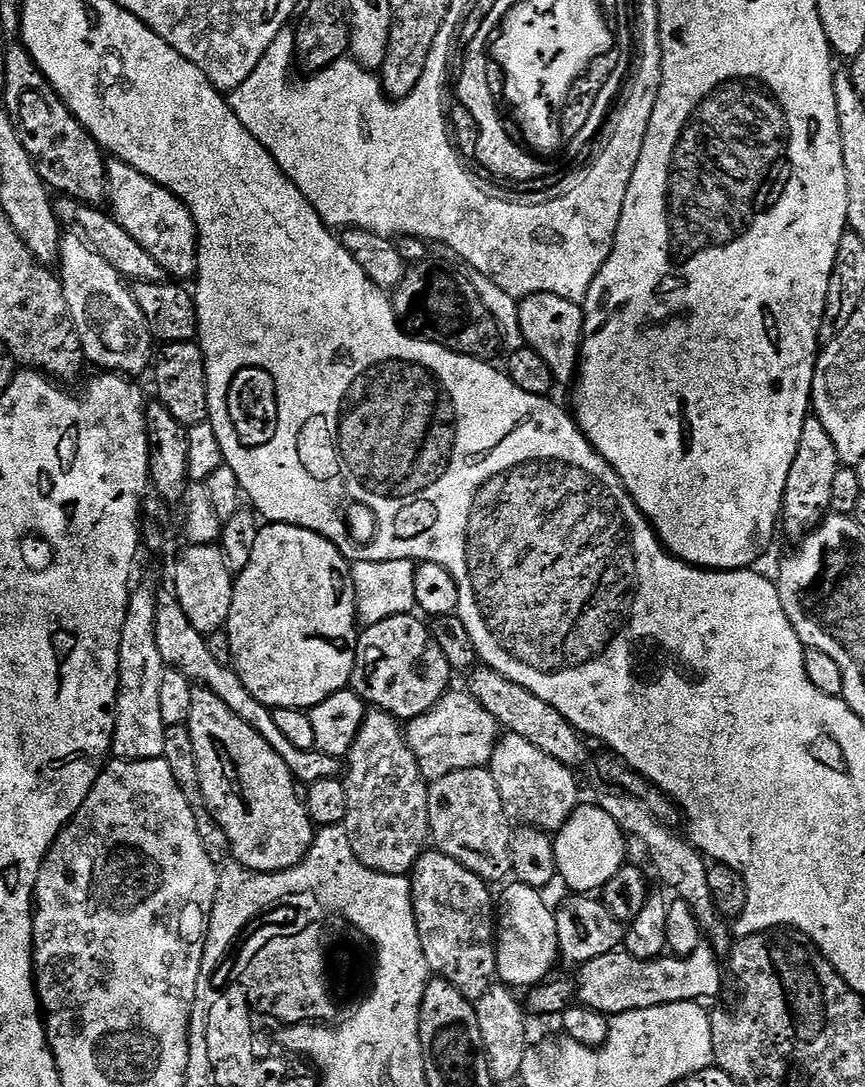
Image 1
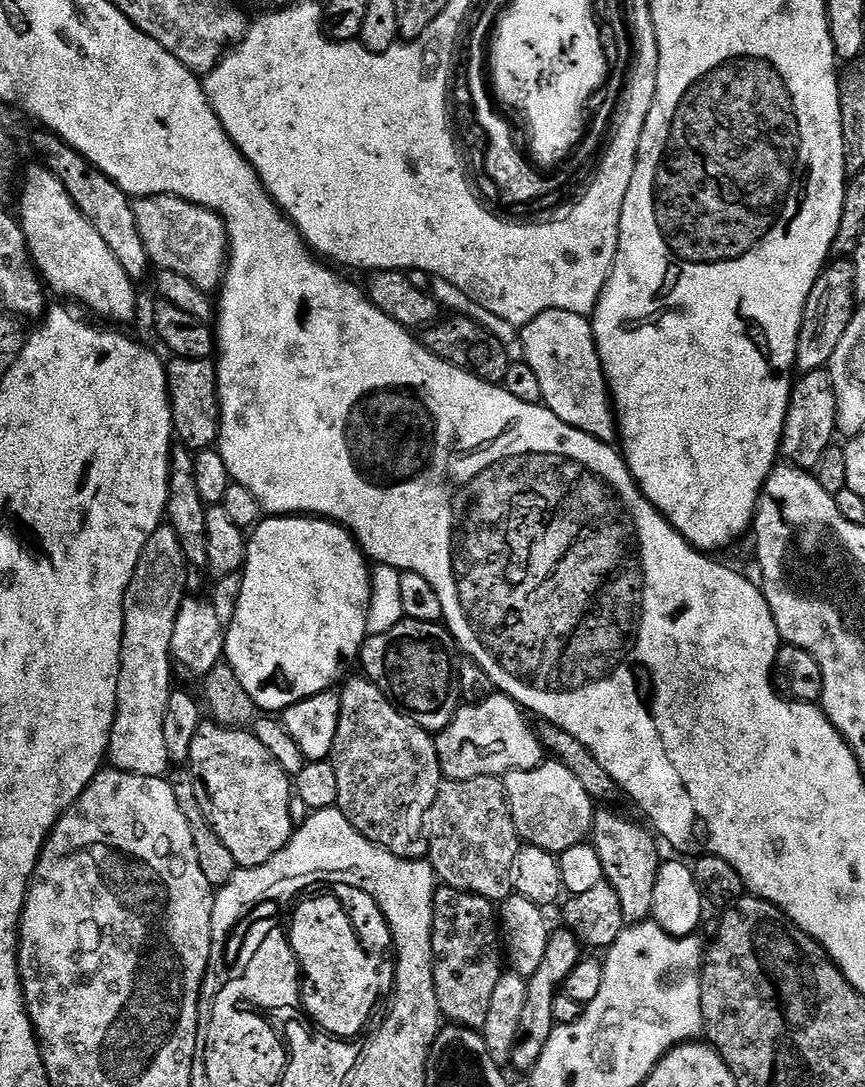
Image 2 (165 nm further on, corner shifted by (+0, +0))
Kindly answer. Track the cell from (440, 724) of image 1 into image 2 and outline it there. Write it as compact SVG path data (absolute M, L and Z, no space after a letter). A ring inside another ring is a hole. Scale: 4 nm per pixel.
M503 694L485 696L488 697L477 704L465 703L435 737L444 780L469 780L483 776L503 778L514 770L534 770L542 762L542 745L537 729L528 728L520 705Z

